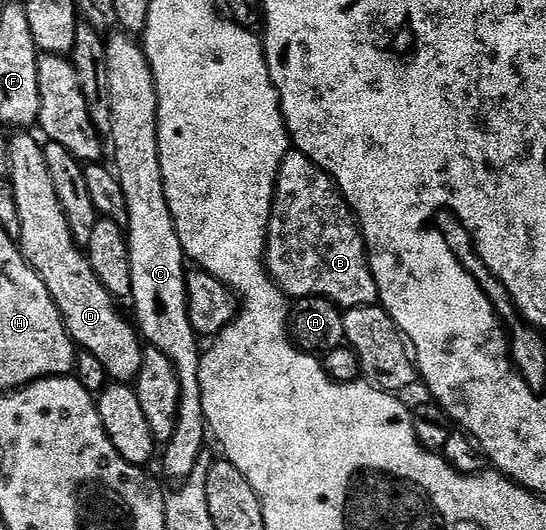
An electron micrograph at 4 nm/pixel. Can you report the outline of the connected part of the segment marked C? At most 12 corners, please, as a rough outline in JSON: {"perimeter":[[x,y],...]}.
{"perimeter":[[105,43],[111,166],[127,199],[132,317],[179,376],[166,472],[207,446],[159,164],[157,82],[142,43]]}

